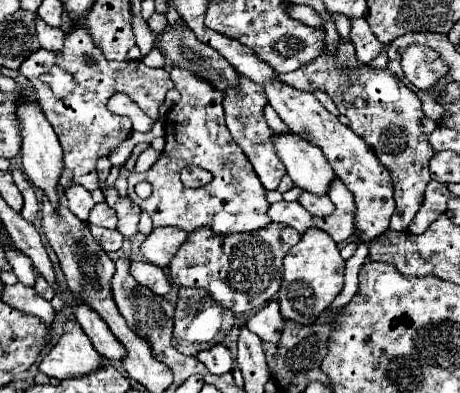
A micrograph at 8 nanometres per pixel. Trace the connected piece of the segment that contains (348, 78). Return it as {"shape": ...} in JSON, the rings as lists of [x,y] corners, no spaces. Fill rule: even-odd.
{"shape":[[[340,40],[336,56],[328,56],[324,50],[314,62],[298,68],[296,72],[280,74],[280,80],[298,88],[312,92],[316,88],[326,90],[340,114],[350,120],[350,128],[370,146],[374,148],[378,160],[390,170],[394,180],[394,200],[396,212],[390,220],[390,230],[408,230],[412,218],[416,216],[422,200],[426,184],[430,182],[428,160],[434,156],[434,150],[428,142],[428,136],[434,132],[436,122],[426,118],[420,110],[420,98],[406,88],[390,70],[372,70],[366,64],[360,64],[354,56],[354,46],[350,42]],[[344,66],[350,66],[350,72],[342,72]]]}

